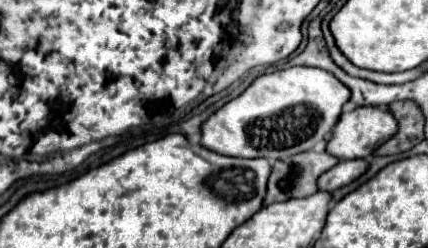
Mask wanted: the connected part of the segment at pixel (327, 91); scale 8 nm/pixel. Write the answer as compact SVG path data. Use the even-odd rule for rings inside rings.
M291 67L261 75L201 125L201 145L215 153L243 159L285 159L309 151L333 129L349 95L349 89L331 73L315 67Z

